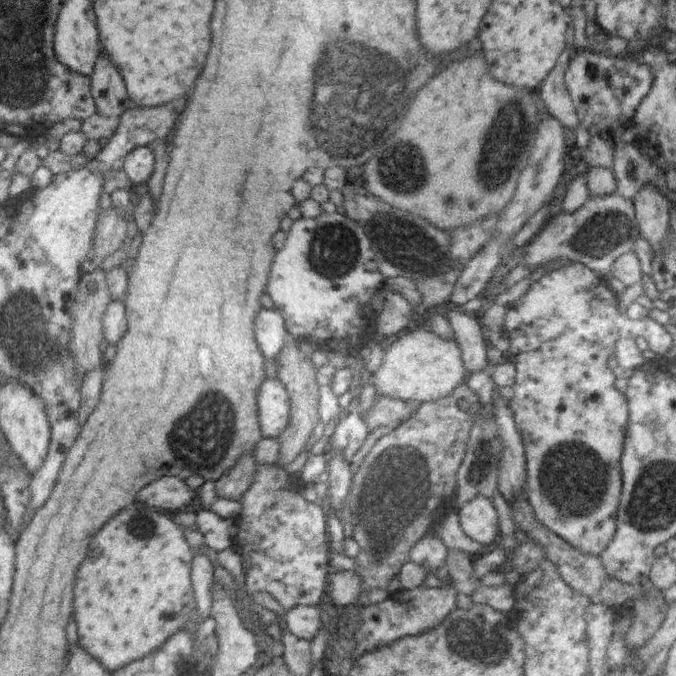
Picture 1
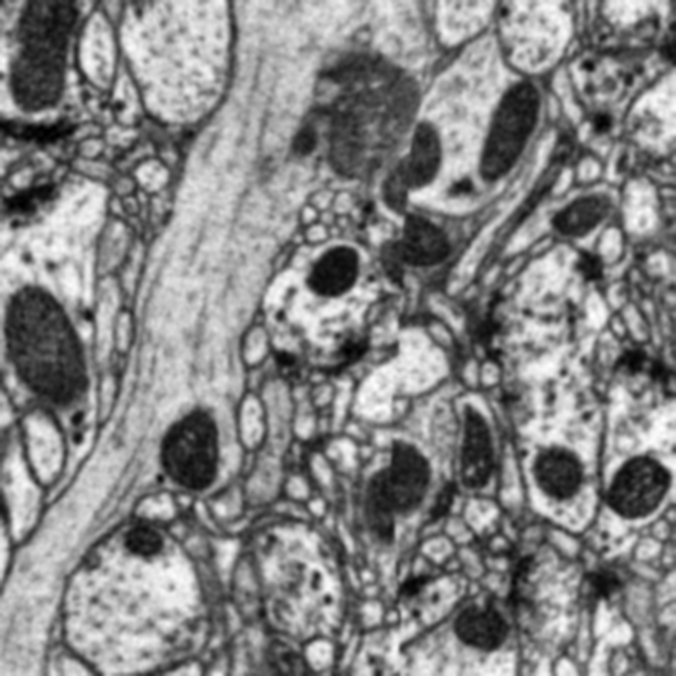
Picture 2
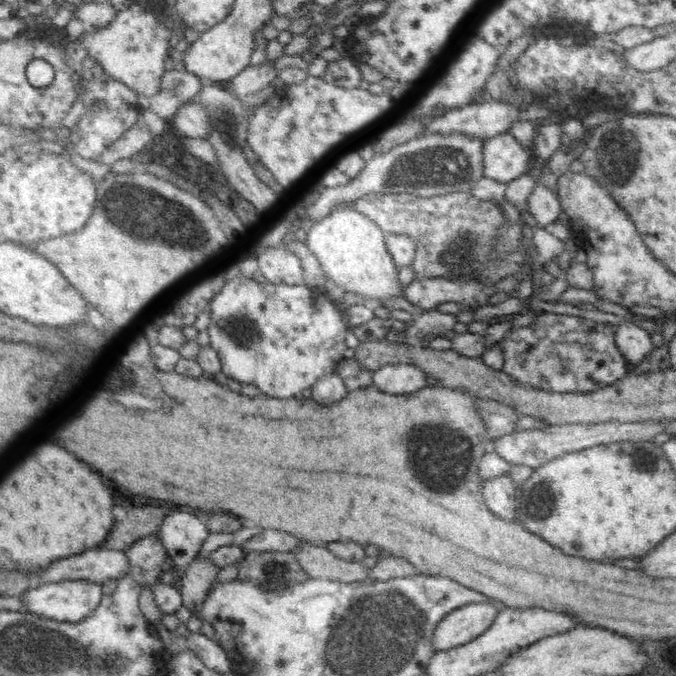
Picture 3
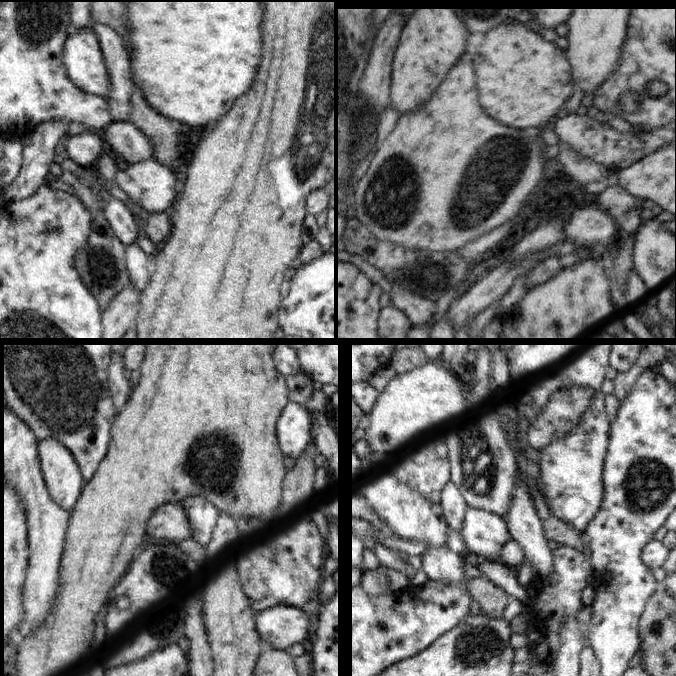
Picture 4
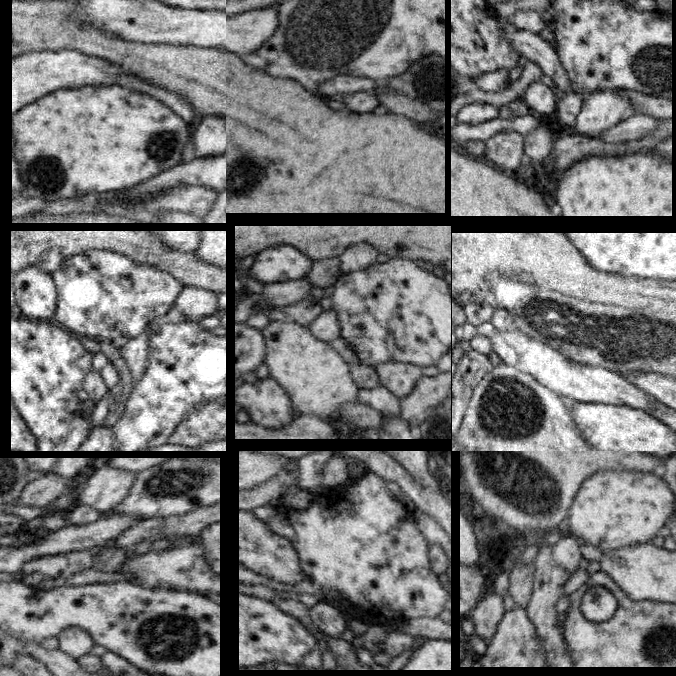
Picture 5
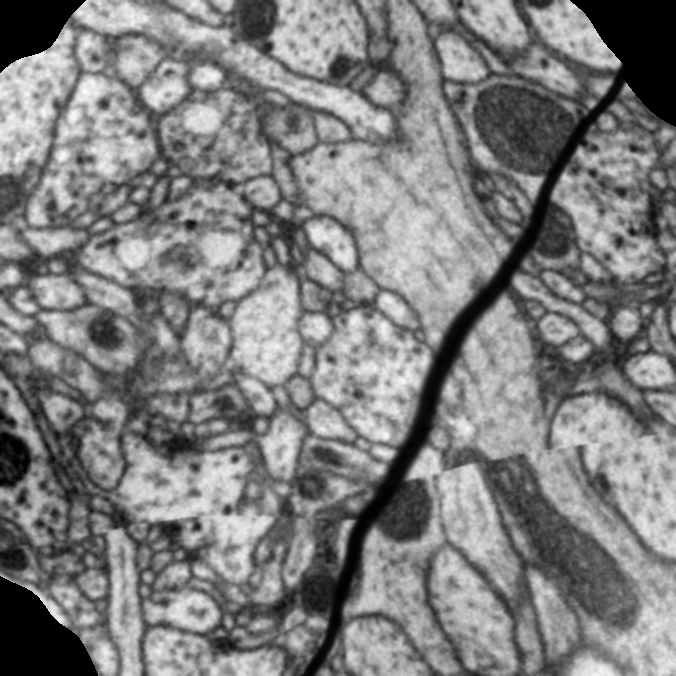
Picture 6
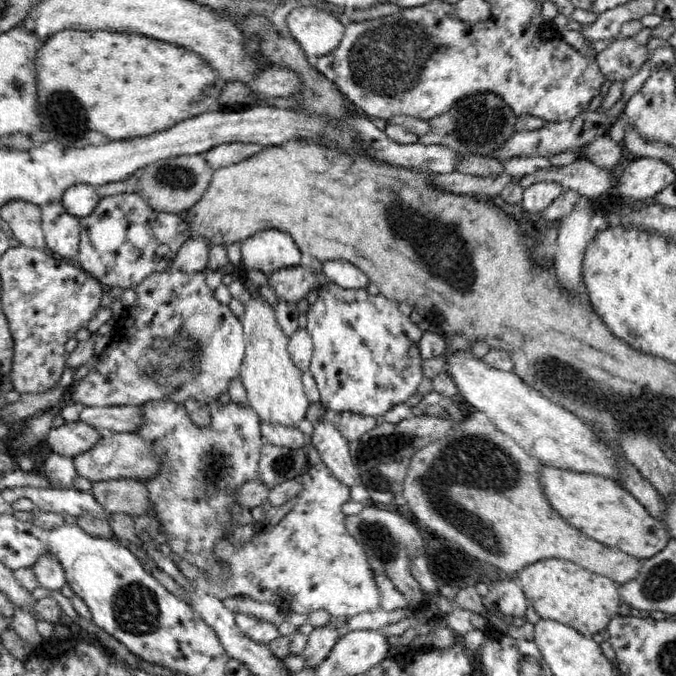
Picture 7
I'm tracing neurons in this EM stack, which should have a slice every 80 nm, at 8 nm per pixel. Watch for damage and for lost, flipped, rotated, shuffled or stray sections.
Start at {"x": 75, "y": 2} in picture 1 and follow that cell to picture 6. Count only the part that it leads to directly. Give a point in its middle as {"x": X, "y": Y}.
{"x": 650, "y": 371}

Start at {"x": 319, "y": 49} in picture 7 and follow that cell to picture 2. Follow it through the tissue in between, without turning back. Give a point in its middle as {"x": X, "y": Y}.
{"x": 45, "y": 445}

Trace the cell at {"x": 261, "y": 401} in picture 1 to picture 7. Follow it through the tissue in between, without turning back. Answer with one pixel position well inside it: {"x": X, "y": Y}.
{"x": 269, "y": 250}

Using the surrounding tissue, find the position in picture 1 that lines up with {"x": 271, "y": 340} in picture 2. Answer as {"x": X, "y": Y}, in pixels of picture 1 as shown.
{"x": 287, "y": 326}

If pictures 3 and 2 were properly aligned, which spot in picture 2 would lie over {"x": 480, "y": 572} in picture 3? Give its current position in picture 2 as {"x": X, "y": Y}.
{"x": 92, "y": 479}

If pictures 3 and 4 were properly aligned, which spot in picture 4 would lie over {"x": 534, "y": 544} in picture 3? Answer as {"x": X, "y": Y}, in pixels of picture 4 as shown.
{"x": 123, "y": 554}

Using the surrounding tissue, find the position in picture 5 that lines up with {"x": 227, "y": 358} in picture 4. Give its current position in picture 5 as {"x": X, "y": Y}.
{"x": 348, "y": 193}

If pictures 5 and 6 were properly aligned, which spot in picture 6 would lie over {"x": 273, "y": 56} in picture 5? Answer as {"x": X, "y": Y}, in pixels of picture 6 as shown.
{"x": 467, "y": 98}

